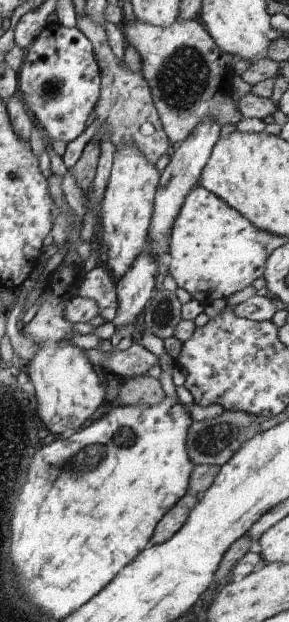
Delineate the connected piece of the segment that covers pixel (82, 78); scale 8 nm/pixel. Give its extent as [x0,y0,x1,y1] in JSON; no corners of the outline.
[19,23,101,142]

